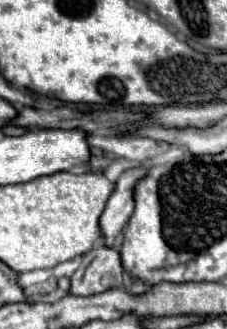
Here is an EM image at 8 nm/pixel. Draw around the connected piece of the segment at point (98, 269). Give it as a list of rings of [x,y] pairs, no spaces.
[[[109,245],[95,247],[81,257],[77,271],[71,277],[73,295],[95,295],[115,289],[123,283],[119,251]]]

